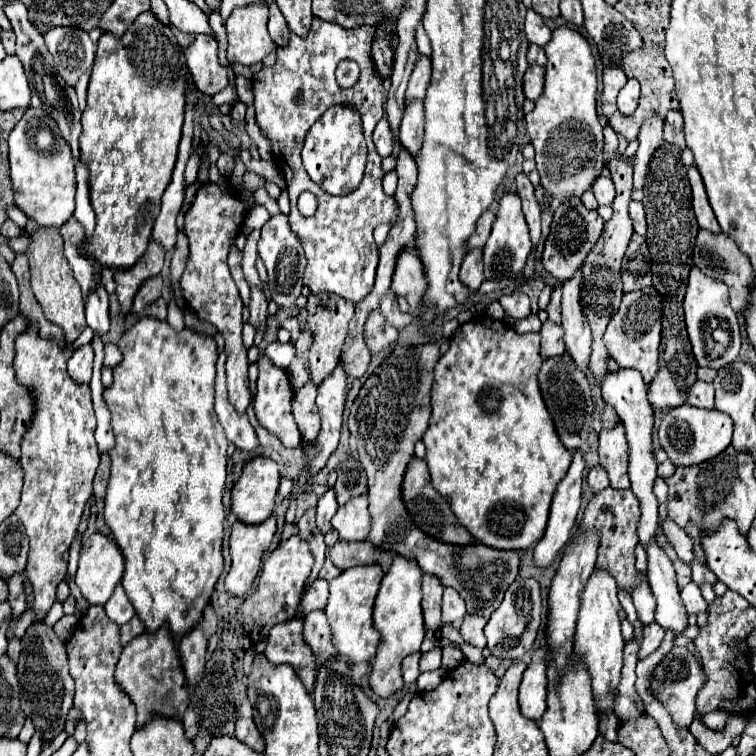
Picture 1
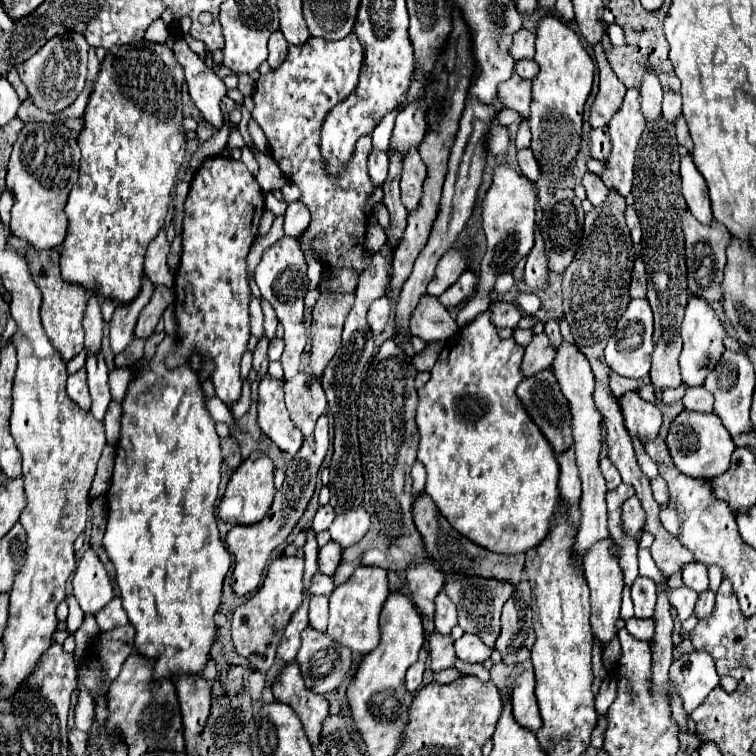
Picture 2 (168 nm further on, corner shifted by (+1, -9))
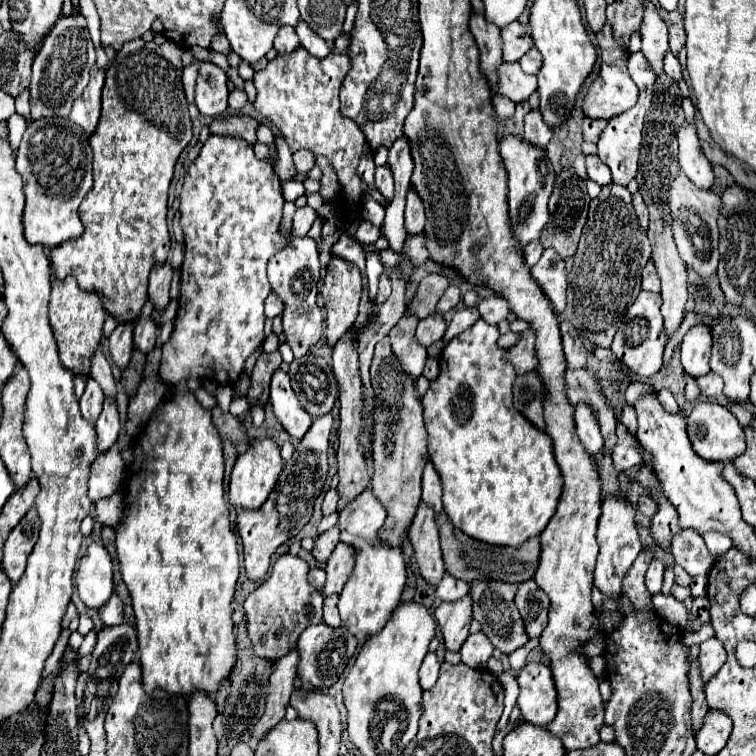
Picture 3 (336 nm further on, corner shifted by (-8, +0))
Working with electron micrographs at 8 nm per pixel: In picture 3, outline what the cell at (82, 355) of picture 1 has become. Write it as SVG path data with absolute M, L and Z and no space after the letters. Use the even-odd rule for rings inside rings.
M89 378L85 394L81 396L81 402L79 402L81 404L81 416L87 422L95 424L97 418L99 418L99 414L101 414L101 410L103 410L103 400L105 400L105 396L103 396L101 386L93 378Z

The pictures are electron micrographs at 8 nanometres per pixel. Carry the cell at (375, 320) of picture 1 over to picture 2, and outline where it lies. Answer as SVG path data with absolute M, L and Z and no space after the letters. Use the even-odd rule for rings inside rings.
M380 297L380 299L376 299L370 305L368 323L370 323L370 329L372 329L374 337L378 337L384 331L386 321L388 321L388 315L390 315L390 305L388 305L388 299L386 297Z

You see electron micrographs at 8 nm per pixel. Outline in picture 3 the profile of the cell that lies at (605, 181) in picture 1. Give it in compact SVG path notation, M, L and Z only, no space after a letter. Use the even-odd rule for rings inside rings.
M587 156L585 164L587 164L587 176L589 176L593 182L597 182L599 186L611 184L609 168L601 162L601 158L597 158L597 156Z

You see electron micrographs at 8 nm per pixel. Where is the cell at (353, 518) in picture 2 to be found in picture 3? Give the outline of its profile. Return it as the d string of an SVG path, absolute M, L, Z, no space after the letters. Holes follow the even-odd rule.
M367 488L361 496L357 496L353 502L349 502L341 512L339 512L339 540L343 544L353 546L355 550L355 566L353 572L341 592L339 598L339 614L343 620L343 626L351 632L365 632L369 636L377 634L379 630L383 630L383 626L387 624L389 616L393 614L393 610L399 604L401 592L405 588L405 580L407 580L407 572L405 572L405 562L401 556L401 548L393 548L379 538L379 530L385 522L385 508L381 506L381 502L375 498L375 494L371 492L371 488Z

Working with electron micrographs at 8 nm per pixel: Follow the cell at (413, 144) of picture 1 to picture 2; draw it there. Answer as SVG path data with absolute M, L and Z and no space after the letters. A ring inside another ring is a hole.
M410 147L404 155L404 169L402 169L402 203L408 211L414 211L418 207L420 195L422 195L422 183L426 177L424 161L420 159L418 147Z

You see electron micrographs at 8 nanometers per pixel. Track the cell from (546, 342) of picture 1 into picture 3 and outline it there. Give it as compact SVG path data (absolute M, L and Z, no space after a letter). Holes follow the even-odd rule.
M523 330L521 338L515 346L507 348L505 352L505 362L511 362L517 374L527 374L533 370L533 366L537 366L537 358L533 358L533 330Z

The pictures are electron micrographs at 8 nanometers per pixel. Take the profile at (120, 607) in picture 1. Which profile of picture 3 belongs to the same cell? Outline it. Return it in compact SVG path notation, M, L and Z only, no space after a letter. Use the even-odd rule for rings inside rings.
M113 594L109 602L105 602L105 606L99 608L99 618L105 626L117 626L123 622L123 604L117 594Z

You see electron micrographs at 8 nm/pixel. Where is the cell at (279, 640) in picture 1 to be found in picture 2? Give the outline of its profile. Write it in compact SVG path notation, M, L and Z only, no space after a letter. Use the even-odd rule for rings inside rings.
M296 661L286 663L278 673L274 683L274 697L282 703L288 703L296 711L312 747L316 747L320 741L318 735L322 721L328 713L328 699L326 695L318 695L304 685L300 665Z

